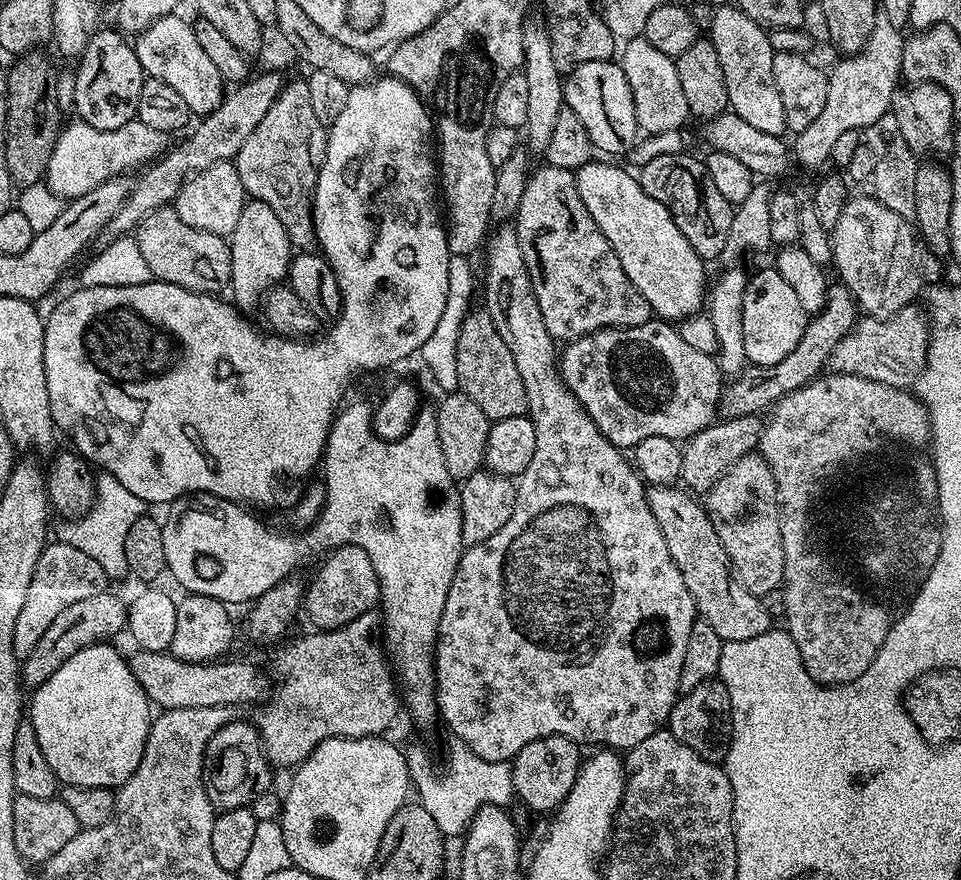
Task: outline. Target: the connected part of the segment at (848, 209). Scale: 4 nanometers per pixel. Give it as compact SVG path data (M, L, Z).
M853 195L848 198L838 217L837 225L830 231L830 235L832 238L832 264L834 269L836 268L837 274L840 275L837 276L839 283L852 291L852 299L867 315L886 319L888 316L898 314L903 307L911 305L921 295L926 280L922 275L921 257L916 257L918 233L909 221L904 220L894 210L888 209L874 195L856 197Z

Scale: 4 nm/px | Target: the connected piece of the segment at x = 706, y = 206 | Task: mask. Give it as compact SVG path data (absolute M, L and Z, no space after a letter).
M682 152L662 154L662 158L654 158L654 162L639 165L638 179L642 190L646 190L650 198L662 202L662 206L670 210L678 230L686 234L686 242L694 246L696 253L705 261L715 261L726 246L726 238L730 238L734 208L726 202L726 198L722 198L714 182L710 182L703 159L695 160L692 154Z

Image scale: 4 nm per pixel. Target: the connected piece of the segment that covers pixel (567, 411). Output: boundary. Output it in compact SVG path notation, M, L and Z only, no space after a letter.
M511 223L501 224L493 231L490 236L488 248L488 270L484 276L484 304L483 307L490 314L498 334L502 334L502 342L506 342L506 347L510 349L510 354L514 354L514 362L518 366L518 374L522 374L522 386L526 386L526 402L528 403L528 416L534 422L534 458L530 458L530 466L521 472L515 481L516 501L514 502L514 514L510 514L510 522L494 534L494 538L486 538L486 542L474 544L465 547L460 554L458 570L454 574L454 582L450 582L450 594L446 594L446 607L442 610L442 622L438 622L438 634L436 635L436 706L439 719L444 719L444 724L449 728L451 735L460 739L480 758L488 762L511 761L513 756L526 746L526 742L534 742L538 738L547 736L565 736L576 741L581 746L587 744L596 744L592 746L603 746L608 750L627 750L638 746L638 742L646 742L650 734L661 731L668 723L668 715L672 707L676 705L678 693L680 692L680 675L682 674L682 658L686 658L686 642L690 638L692 623L698 619L696 603L694 598L690 598L690 590L686 590L686 582L682 582L682 574L678 574L678 566L674 566L674 558L670 558L670 550L666 550L666 538L662 538L662 529L658 527L658 521L654 514L650 514L650 502L646 485L640 478L640 473L630 463L629 457L621 449L614 447L611 442L605 438L598 426L586 414L584 407L577 402L574 394L568 391L564 385L564 379L560 377L558 367L558 344L552 339L550 330L546 330L546 322L542 322L542 310L538 310L538 298L534 298L534 286L530 282L530 274L526 270L526 258L522 258L522 246L518 246L518 234Z

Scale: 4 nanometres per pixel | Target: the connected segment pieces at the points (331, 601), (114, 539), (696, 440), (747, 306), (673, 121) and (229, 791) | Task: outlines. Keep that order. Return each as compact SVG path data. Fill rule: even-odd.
M343 544L341 548L331 549L323 560L324 565L317 570L316 577L306 584L302 612L308 615L313 629L332 632L346 626L346 622L354 622L358 614L366 614L379 605L380 583L378 574L374 574L374 562L370 562L370 554L366 554L362 546Z
M101 473L95 481L95 486L96 499L92 503L92 509L86 515L65 523L68 525L59 530L57 539L90 555L90 558L102 566L109 579L127 577L129 575L125 556L127 531L134 526L138 518L145 515L148 506L144 500L135 497L126 486L122 486L108 473Z
M759 415L739 416L738 418L717 419L715 422L705 426L698 434L691 436L683 445L682 474L680 475L683 487L696 494L706 494L709 492L714 484L722 478L722 474L726 474L726 470L730 470L730 466L734 466L734 462L738 462L743 456L747 456L757 451L760 443L761 431L762 420Z
M768 266L761 272L753 271L749 275L742 302L742 338L746 341L749 365L774 366L782 362L782 358L786 358L786 354L798 346L809 319L809 312L802 310L795 291L774 266Z
M641 34L632 40L623 41L618 52L618 63L626 74L626 82L630 82L630 94L634 98L634 118L641 133L653 136L662 134L662 130L684 128L686 122L689 123L686 98L678 83L678 70L673 57L650 46L647 38Z
M229 719L228 724L210 738L204 751L204 785L217 813L251 806L262 793L269 791L272 772L273 765L268 763L256 725L249 721L247 724L244 720Z

